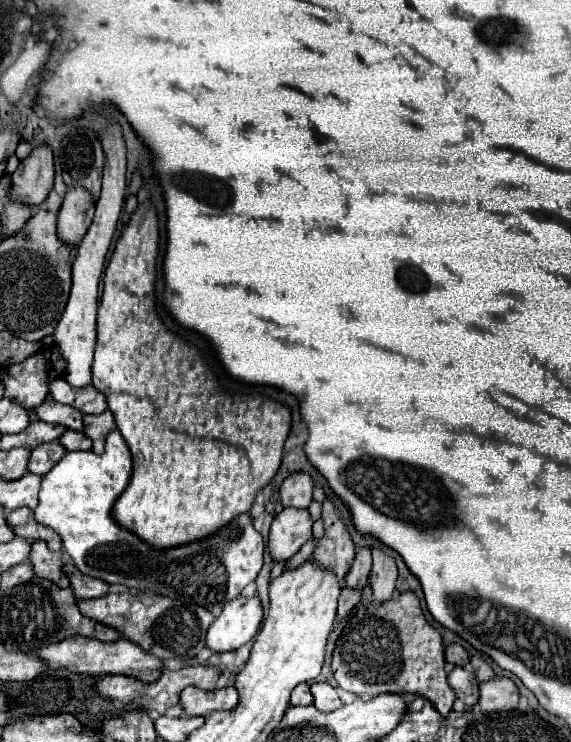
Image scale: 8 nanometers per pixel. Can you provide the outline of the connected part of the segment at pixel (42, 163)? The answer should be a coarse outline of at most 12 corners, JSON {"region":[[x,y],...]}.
{"region":[[48,144],[32,148],[12,174],[12,198],[30,206],[54,184]]}

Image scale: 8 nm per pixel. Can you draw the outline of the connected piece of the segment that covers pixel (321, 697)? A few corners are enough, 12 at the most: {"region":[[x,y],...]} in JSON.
{"region":[[328,682],[310,686],[320,712],[338,710],[344,702]]}

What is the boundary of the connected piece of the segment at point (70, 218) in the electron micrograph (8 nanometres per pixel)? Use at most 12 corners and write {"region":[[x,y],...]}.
{"region":[[68,188],[58,210],[58,234],[76,246],[94,218],[94,196]]}

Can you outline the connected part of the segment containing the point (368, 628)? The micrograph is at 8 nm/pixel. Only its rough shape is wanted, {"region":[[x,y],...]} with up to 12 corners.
{"region":[[410,590],[358,604],[332,656],[342,690],[416,692],[448,716],[442,636]]}

